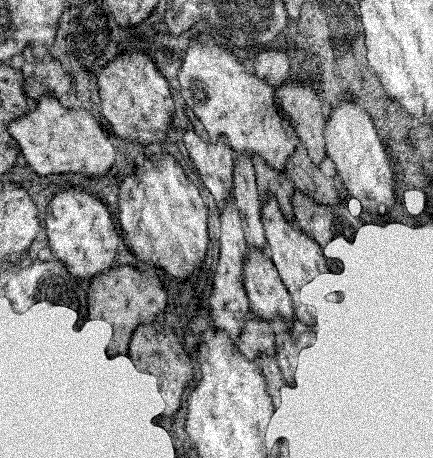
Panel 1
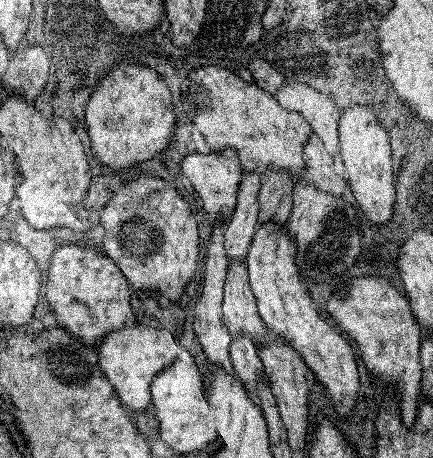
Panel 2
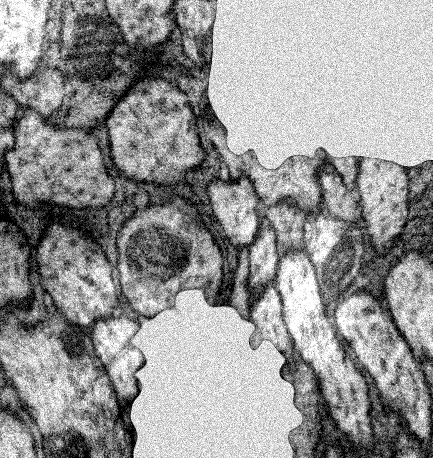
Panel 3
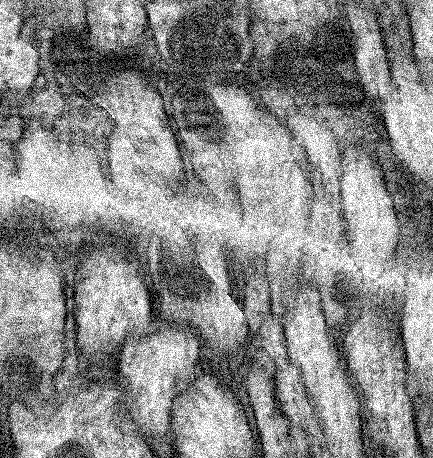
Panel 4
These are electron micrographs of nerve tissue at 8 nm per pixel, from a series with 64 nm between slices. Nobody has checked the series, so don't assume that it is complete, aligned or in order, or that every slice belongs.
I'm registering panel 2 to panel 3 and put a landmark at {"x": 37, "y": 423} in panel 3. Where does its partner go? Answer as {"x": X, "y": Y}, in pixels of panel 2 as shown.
{"x": 24, "y": 456}

